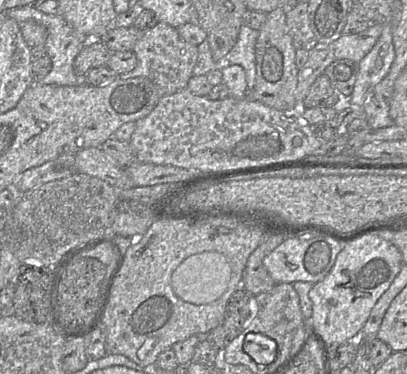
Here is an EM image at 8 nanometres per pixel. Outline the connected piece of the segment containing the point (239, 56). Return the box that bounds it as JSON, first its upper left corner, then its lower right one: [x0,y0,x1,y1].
[225,24,258,91]

